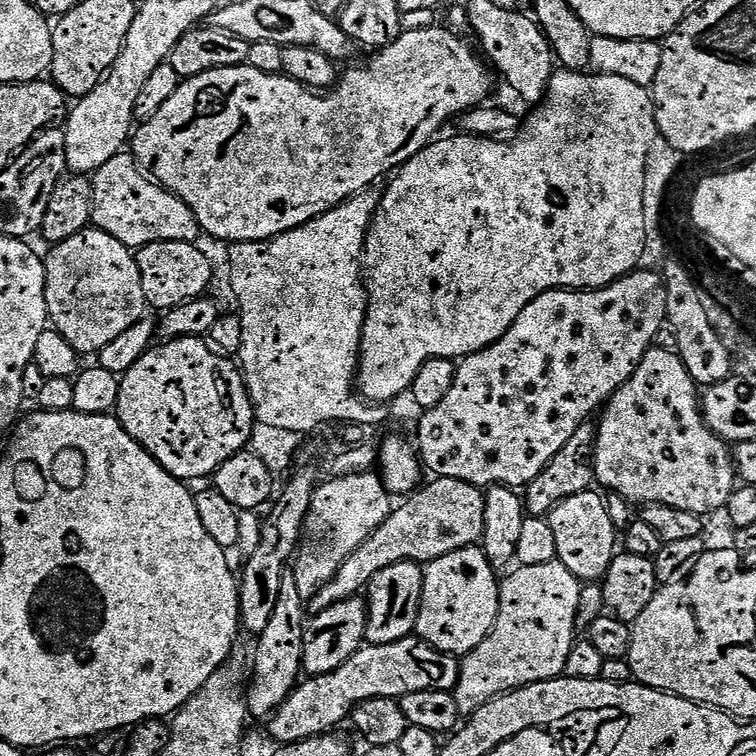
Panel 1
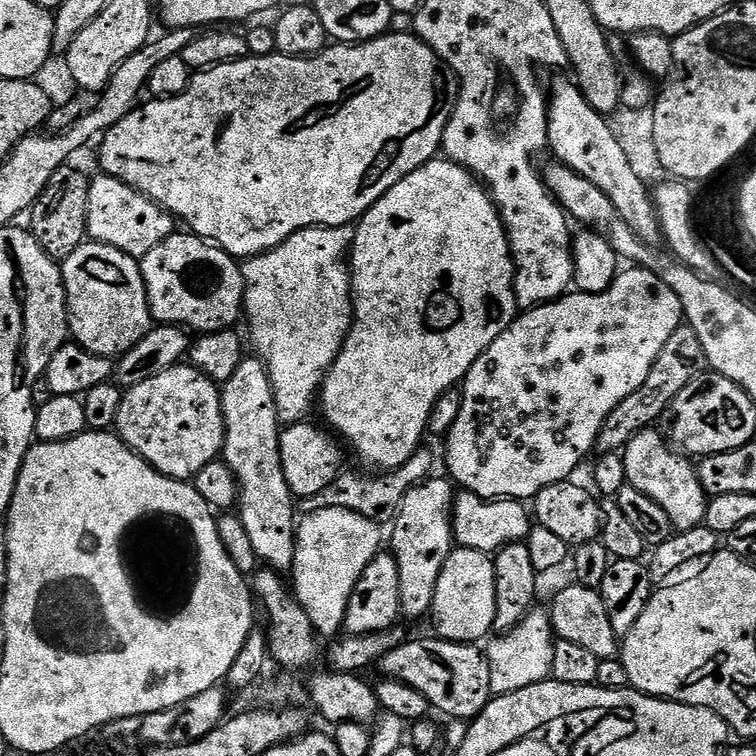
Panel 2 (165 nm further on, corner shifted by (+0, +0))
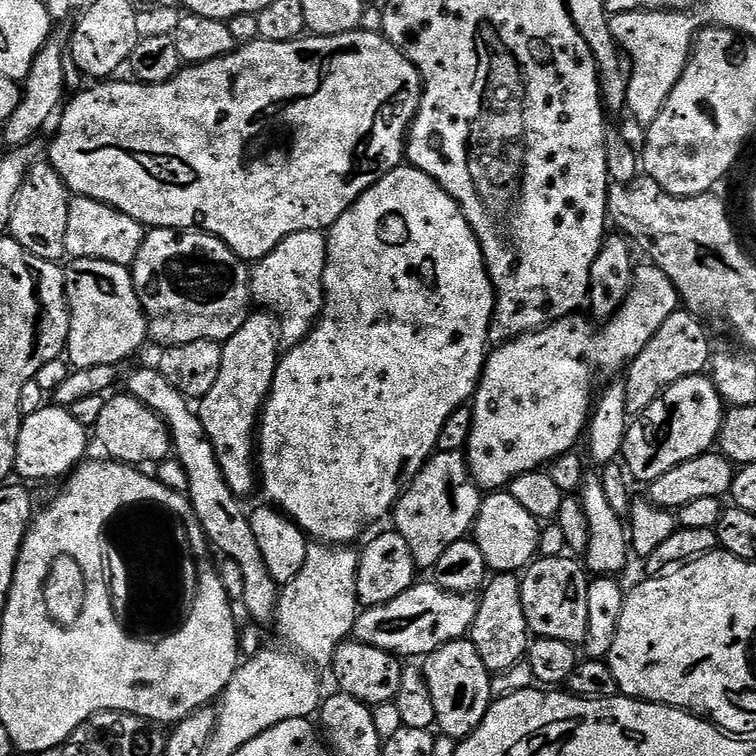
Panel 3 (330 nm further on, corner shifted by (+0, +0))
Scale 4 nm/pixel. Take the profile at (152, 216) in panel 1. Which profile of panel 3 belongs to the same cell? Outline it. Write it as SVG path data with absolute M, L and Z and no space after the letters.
M76 196L70 202L66 253L72 260L105 260L130 266L138 258L138 250L142 250L145 235L145 225L109 204L85 196Z

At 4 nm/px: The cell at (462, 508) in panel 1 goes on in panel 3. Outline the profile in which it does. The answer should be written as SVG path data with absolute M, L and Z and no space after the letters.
M492 490L481 499L474 525L474 539L478 550L482 550L482 558L488 563L489 569L493 573L516 574L537 559L540 551L541 527L541 521L536 520L534 514L530 514L530 510L526 510L526 506L522 506L522 502L518 502L518 498L514 498L507 490Z

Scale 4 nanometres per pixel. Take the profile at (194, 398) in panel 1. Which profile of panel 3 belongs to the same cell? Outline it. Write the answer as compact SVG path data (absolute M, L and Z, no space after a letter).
M127 394L115 396L105 399L102 415L99 416L94 429L95 439L97 436L101 446L108 451L105 453L111 459L119 460L121 464L133 466L156 466L161 460L169 459L172 452L172 437L168 435L168 427L164 425L164 421L141 400Z

